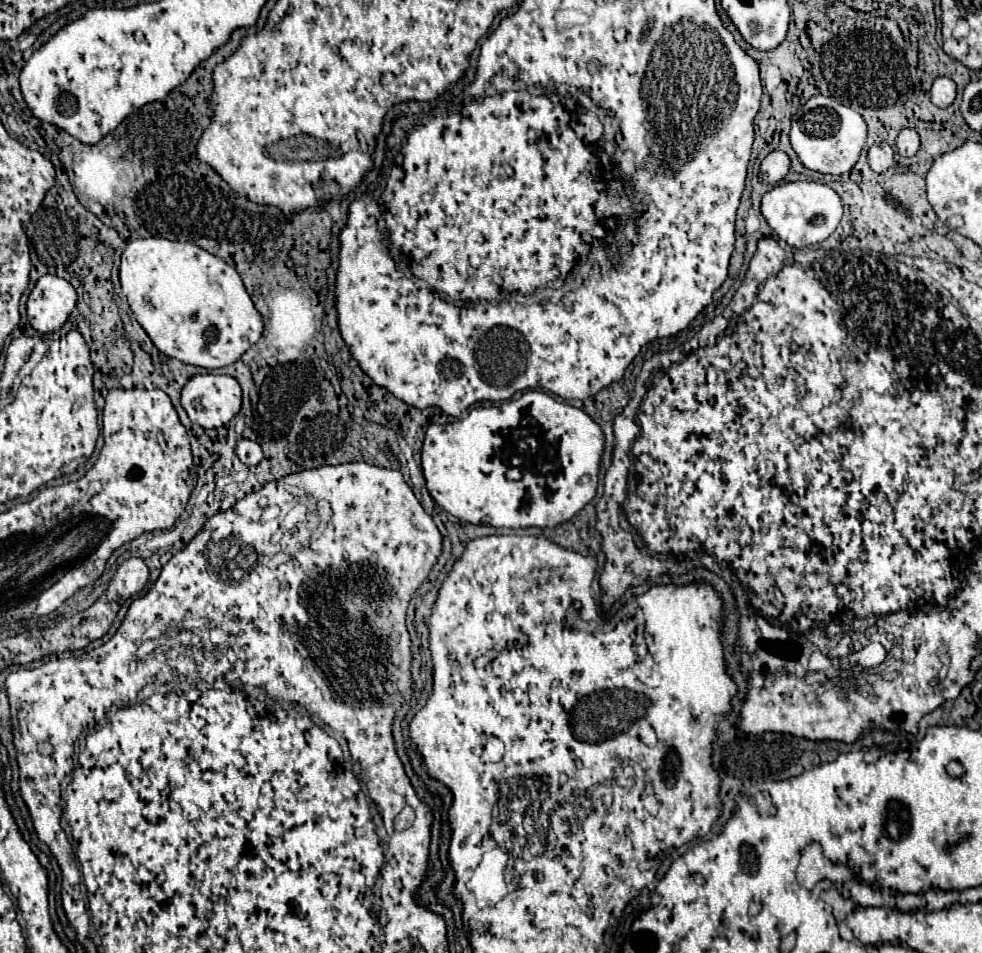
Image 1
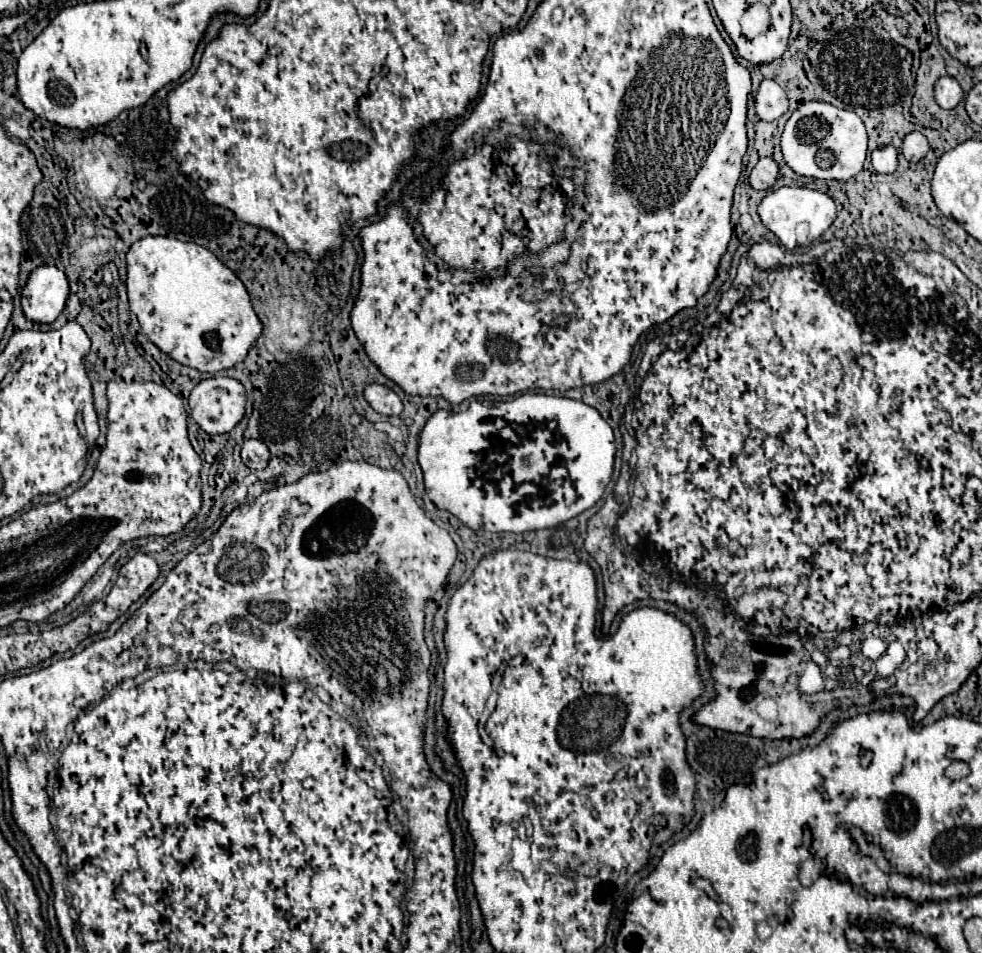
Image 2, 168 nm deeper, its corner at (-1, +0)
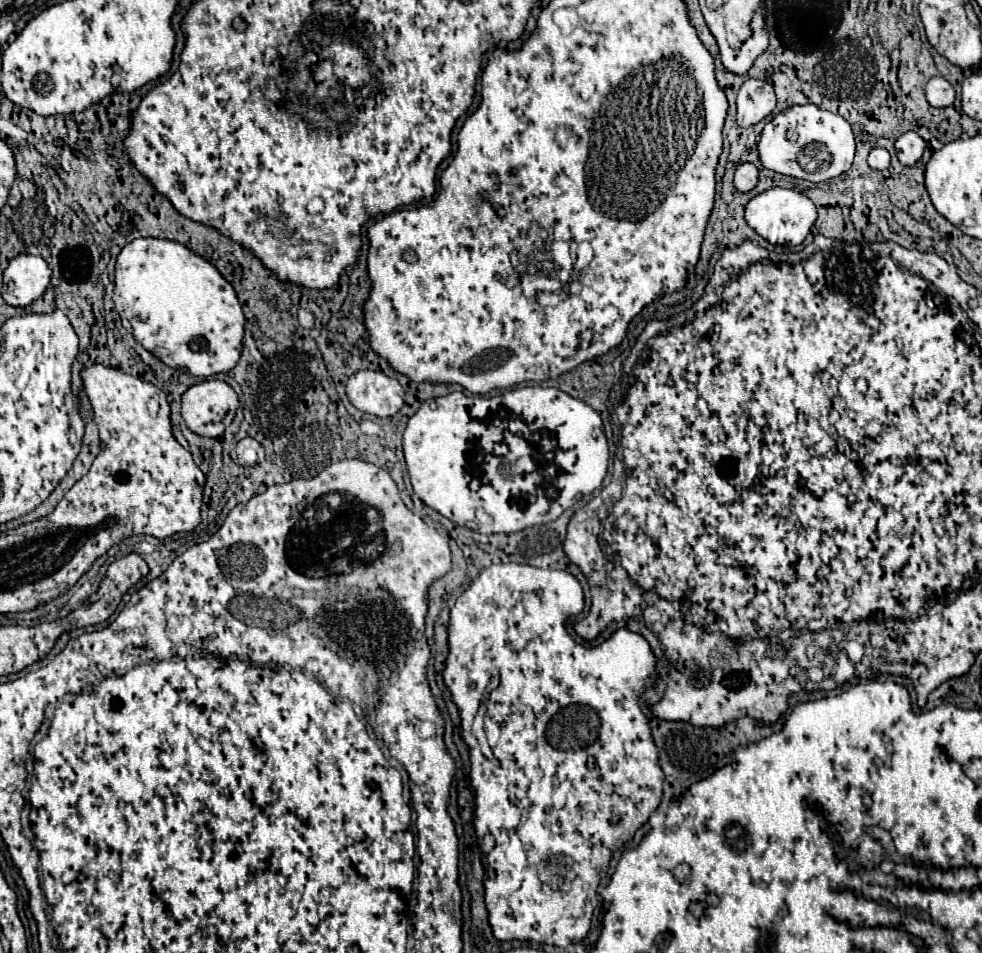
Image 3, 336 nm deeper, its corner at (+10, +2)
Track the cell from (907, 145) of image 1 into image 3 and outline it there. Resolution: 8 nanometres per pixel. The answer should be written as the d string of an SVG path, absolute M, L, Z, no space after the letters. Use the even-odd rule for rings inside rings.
M908 131L900 135L896 141L896 155L900 163L906 167L914 167L922 159L924 149L926 149L926 141L916 131Z

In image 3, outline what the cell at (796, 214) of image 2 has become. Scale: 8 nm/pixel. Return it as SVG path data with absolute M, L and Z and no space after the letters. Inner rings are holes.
M768 189L764 193L758 193L752 197L746 205L746 223L770 245L780 245L786 249L796 249L802 245L806 235L810 233L814 221L816 221L816 205L802 193L794 189Z

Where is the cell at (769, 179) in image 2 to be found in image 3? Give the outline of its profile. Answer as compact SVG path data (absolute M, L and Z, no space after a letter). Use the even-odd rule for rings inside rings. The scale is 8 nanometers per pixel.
M742 163L738 165L736 173L734 173L734 187L740 193L746 193L750 189L754 189L758 183L758 169L752 163Z

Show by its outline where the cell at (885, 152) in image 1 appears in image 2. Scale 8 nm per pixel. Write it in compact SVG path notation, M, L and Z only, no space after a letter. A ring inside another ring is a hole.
M885 145L871 151L871 163L879 173L893 173L897 169L897 155L899 149L895 149L893 145Z

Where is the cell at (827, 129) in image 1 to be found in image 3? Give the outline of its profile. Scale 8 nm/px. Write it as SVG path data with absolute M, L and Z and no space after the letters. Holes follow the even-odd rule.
M792 105L768 121L760 133L758 155L766 169L780 175L820 183L842 175L854 159L854 135L850 123L816 105Z

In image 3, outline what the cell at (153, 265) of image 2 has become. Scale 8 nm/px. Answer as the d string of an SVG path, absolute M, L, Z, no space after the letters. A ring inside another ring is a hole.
M140 237L122 247L114 271L114 305L130 321L134 339L172 369L182 369L196 377L212 377L230 371L240 359L244 313L234 289L214 265L176 241Z

